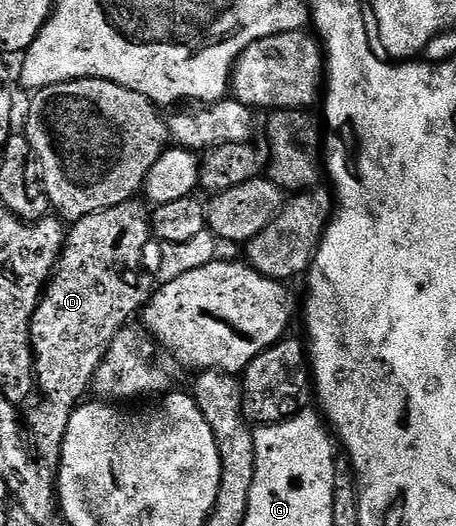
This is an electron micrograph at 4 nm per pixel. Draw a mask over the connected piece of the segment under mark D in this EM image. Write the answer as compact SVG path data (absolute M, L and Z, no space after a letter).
M137 199L127 200L120 206L82 216L69 225L66 244L58 258L56 271L41 293L42 301L39 304L37 301L30 317L30 345L34 354L36 384L40 392L42 390L46 395L47 402L54 407L36 409L30 420L38 435L38 448L50 466L57 465L61 457L62 439L70 421L71 409L91 387L94 372L106 357L107 348L114 343L114 335L129 321L126 319L133 312L141 313L145 309L157 289L155 277L134 278L142 262L142 251L145 250L146 243L151 243L152 240L151 213L145 203L138 203Z

